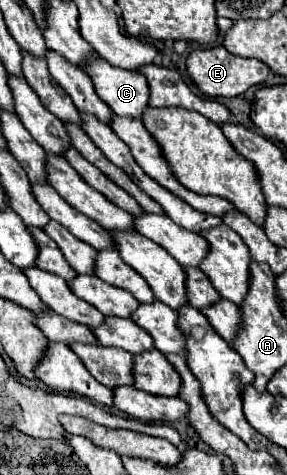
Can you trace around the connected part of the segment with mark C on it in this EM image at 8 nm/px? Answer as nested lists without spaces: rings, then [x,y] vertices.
[[[87,58],[83,70],[91,76],[99,98],[117,114],[139,118],[147,108],[149,86],[143,74],[109,66],[103,58]]]

